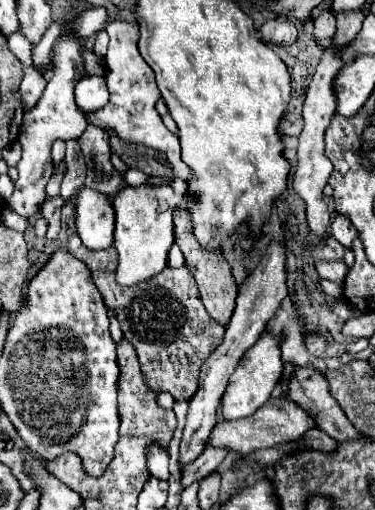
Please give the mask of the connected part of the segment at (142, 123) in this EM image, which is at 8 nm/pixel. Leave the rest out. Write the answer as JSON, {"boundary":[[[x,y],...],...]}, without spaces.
{"boundary":[[[113,20],[107,24],[107,34],[109,34],[109,48],[107,54],[103,58],[105,64],[105,80],[111,92],[111,98],[107,102],[107,106],[103,106],[103,110],[95,110],[95,114],[85,114],[89,124],[95,124],[97,128],[105,130],[105,132],[113,132],[119,140],[129,142],[129,144],[143,144],[149,146],[153,150],[163,150],[165,154],[169,154],[169,162],[173,166],[173,176],[167,177],[151,177],[147,185],[161,186],[171,185],[176,179],[189,180],[191,170],[187,168],[187,164],[183,164],[181,160],[181,146],[179,146],[179,138],[177,134],[169,132],[159,116],[159,112],[155,110],[161,94],[159,88],[155,84],[155,74],[149,68],[149,64],[143,60],[143,56],[139,56],[139,24],[137,22],[121,22],[121,20]]]}

